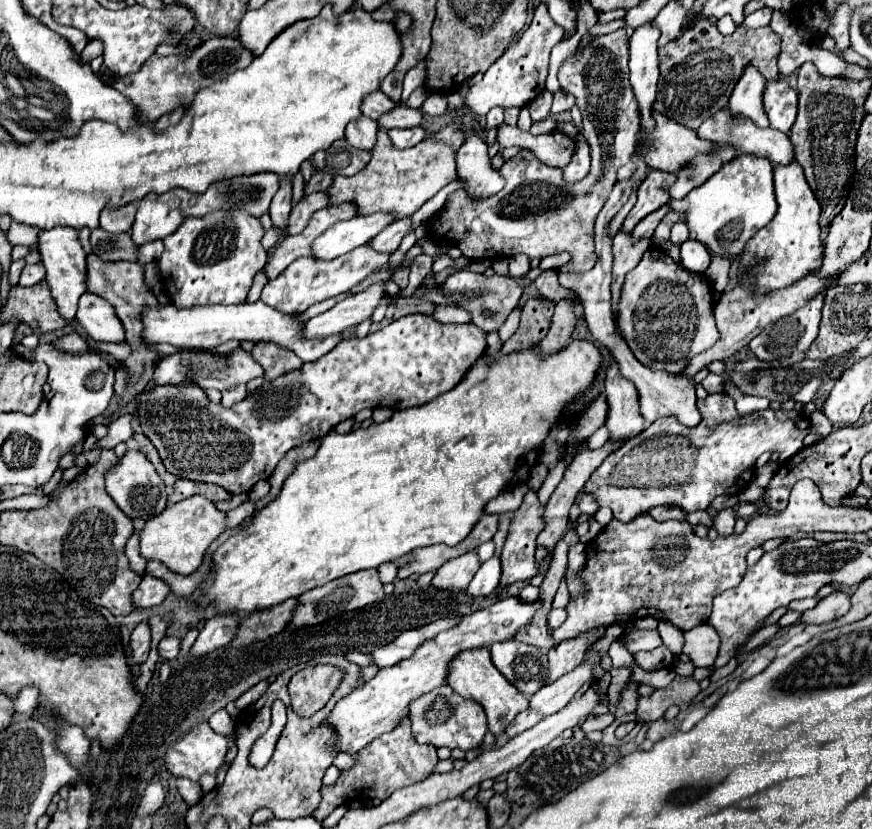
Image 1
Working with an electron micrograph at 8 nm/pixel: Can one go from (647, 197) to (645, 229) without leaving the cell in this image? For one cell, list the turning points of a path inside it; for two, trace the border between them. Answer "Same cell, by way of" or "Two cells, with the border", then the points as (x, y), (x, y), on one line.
Two cells, with the border (631, 232), (646, 215), (652, 214), (652, 211), (657, 211), (666, 204)

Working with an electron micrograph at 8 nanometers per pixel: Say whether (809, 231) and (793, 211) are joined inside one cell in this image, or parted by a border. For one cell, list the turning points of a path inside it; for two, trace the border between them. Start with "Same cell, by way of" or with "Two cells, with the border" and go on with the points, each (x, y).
Same cell, by way of (797, 233)

